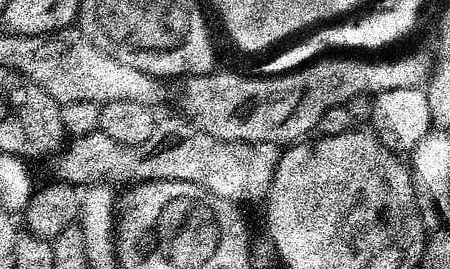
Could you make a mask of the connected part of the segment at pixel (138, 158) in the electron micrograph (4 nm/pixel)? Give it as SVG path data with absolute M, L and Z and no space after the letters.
M188 119L169 120L158 123L155 134L143 142L143 146L127 146L120 144L115 138L107 138L107 134L98 131L81 139L74 139L73 145L65 152L61 165L57 168L56 179L66 184L81 186L97 186L100 180L129 180L128 182L147 182L149 180L179 180L201 184L211 194L215 194L224 200L240 201L241 194L251 190L257 190L261 194L268 193L277 173L277 164L281 160L282 153L275 144L232 144L219 138L211 138L211 134L200 132Z

